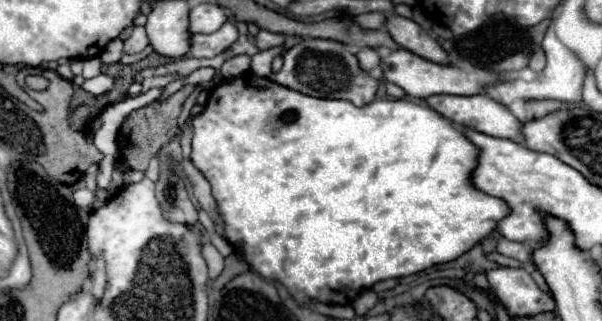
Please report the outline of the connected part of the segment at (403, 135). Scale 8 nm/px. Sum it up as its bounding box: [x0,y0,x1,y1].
[192,73,510,305]

